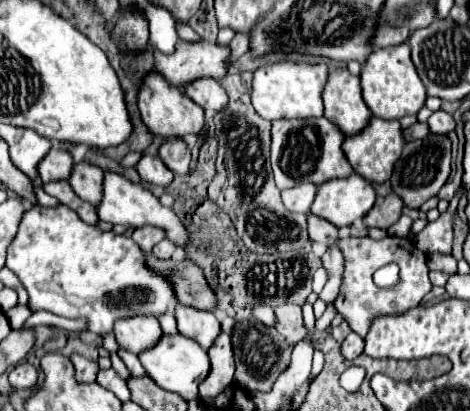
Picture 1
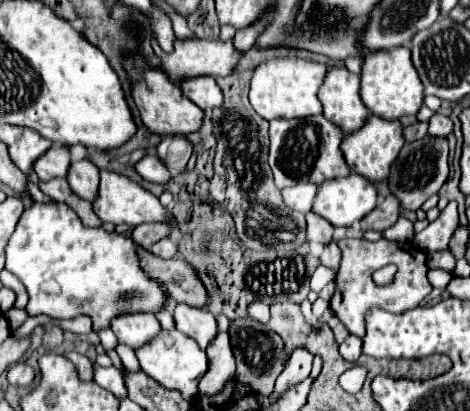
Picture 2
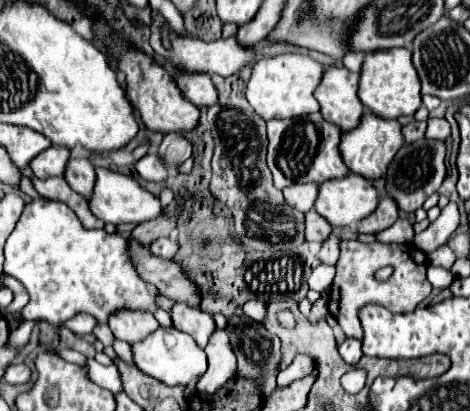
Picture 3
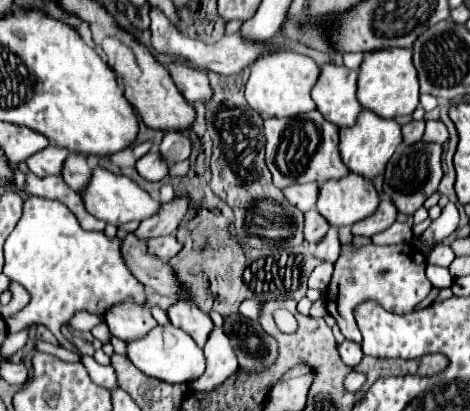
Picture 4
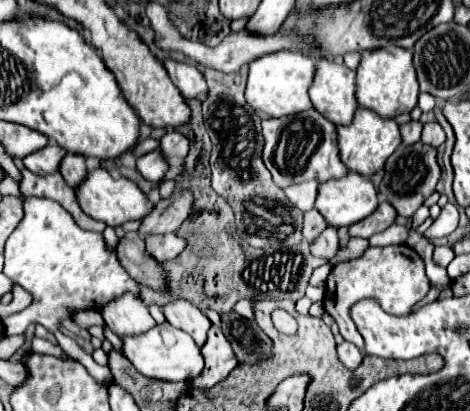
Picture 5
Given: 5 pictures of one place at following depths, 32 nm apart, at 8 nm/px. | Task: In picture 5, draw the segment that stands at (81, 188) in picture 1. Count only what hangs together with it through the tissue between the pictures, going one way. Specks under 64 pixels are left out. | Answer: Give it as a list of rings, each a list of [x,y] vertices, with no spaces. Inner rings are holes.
[[[68,152],[62,158],[62,162],[60,162],[60,174],[68,182],[68,186],[76,188],[84,180],[84,174],[86,174],[86,160],[84,160],[84,156]]]

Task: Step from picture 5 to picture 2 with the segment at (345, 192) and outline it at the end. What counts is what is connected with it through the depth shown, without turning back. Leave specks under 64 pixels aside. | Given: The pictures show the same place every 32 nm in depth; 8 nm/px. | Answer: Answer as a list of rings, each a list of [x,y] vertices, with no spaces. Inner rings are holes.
[[[352,172],[346,178],[326,180],[324,184],[320,184],[312,210],[316,214],[324,216],[332,226],[350,226],[350,224],[362,220],[374,208],[376,208],[376,188],[374,188],[374,184],[370,180],[366,180],[364,176]]]

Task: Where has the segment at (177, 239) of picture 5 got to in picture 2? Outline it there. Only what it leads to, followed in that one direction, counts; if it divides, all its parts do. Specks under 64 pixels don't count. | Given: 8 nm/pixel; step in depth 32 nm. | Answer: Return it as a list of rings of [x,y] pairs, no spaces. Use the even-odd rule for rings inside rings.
[[[162,238],[162,240],[158,240],[158,242],[150,248],[150,252],[156,254],[156,256],[160,256],[160,258],[172,258],[172,256],[178,252],[178,246],[176,246],[176,242],[172,242],[170,238]]]

